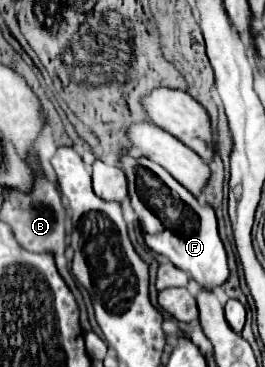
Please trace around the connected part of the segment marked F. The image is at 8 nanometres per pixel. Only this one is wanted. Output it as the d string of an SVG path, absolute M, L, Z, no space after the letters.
M123 150L119 166L127 176L131 206L133 206L135 214L139 216L139 224L143 228L147 246L151 250L163 254L165 258L169 258L177 268L185 270L199 286L205 286L205 288L221 286L229 276L229 268L227 268L227 254L225 254L223 242L221 242L219 232L217 232L217 218L215 218L213 208L209 204L201 206L199 200L187 188L183 188L165 168L161 168L159 164L155 164L155 162L143 158L143 156L133 158L129 152Z

